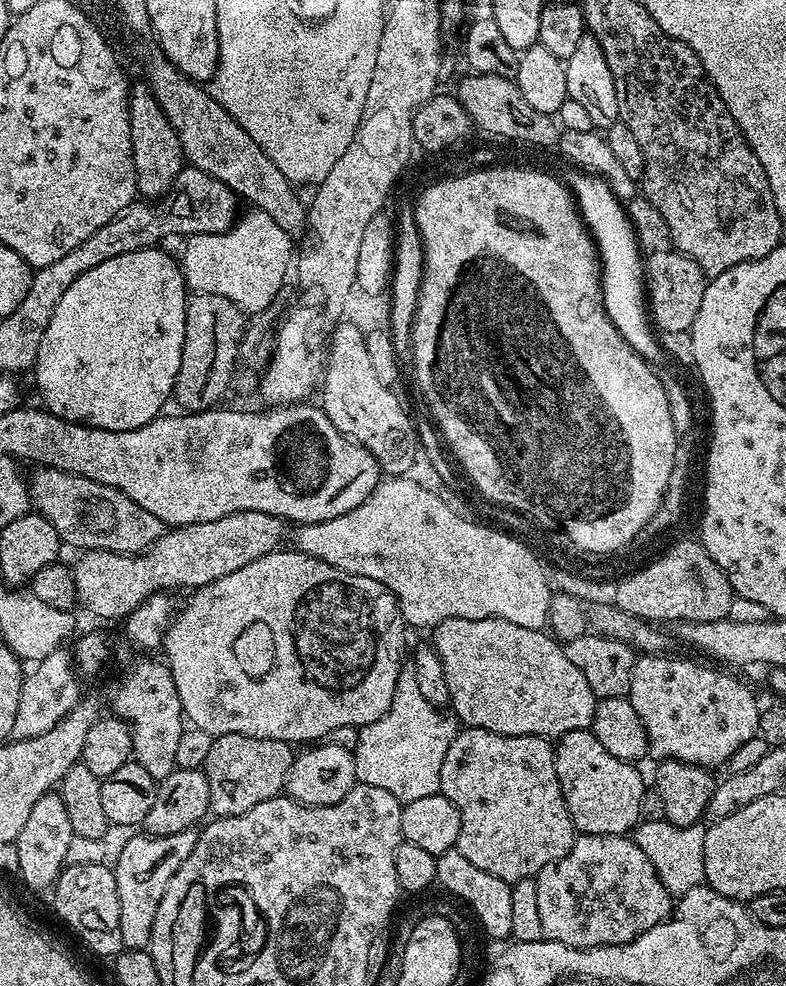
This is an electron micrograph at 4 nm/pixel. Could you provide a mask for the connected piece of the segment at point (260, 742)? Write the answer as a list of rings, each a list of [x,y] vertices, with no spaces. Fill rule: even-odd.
[[[246,734],[215,737],[202,769],[206,782],[210,784],[209,809],[216,816],[246,814],[246,810],[254,810],[258,802],[281,795],[285,791],[284,783],[293,759],[293,745],[281,740],[254,738]]]

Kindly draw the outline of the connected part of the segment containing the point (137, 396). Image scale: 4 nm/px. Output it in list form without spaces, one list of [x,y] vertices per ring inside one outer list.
[[[163,247],[143,248],[130,254],[118,254],[118,258],[110,258],[110,262],[102,262],[102,266],[94,266],[94,270],[86,270],[82,278],[74,282],[62,294],[62,302],[54,309],[54,318],[50,318],[50,326],[46,326],[46,334],[42,334],[42,346],[38,346],[34,369],[37,374],[38,396],[41,396],[43,407],[63,420],[73,420],[76,424],[88,424],[92,428],[101,428],[111,432],[129,432],[141,428],[155,420],[165,411],[164,403],[173,399],[172,387],[178,378],[178,366],[182,366],[182,342],[186,338],[186,306],[190,295],[184,283],[184,274],[179,263],[176,264],[162,250]]]

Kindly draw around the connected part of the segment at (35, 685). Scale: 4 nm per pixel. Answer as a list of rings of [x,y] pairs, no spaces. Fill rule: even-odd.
[[[60,647],[52,654],[42,658],[39,663],[29,671],[22,682],[22,690],[18,694],[18,714],[14,714],[14,726],[12,736],[16,740],[29,740],[35,736],[46,734],[46,730],[54,730],[58,722],[64,720],[64,715],[80,703],[81,681],[78,679],[77,669],[74,667],[74,660],[71,655],[65,653]],[[77,680],[77,681],[76,681]]]

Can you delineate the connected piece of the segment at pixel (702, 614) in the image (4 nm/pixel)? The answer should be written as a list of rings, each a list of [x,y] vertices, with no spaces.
[[[680,540],[677,544],[672,544],[657,560],[648,560],[644,566],[647,572],[642,572],[632,580],[623,579],[620,583],[620,608],[626,614],[634,614],[643,620],[653,622],[664,622],[660,620],[672,620],[679,622],[689,620],[690,622],[718,622],[728,619],[728,611],[734,599],[734,593],[730,582],[726,578],[724,571],[717,571],[713,568],[714,558],[705,550],[704,545],[692,540]]]

